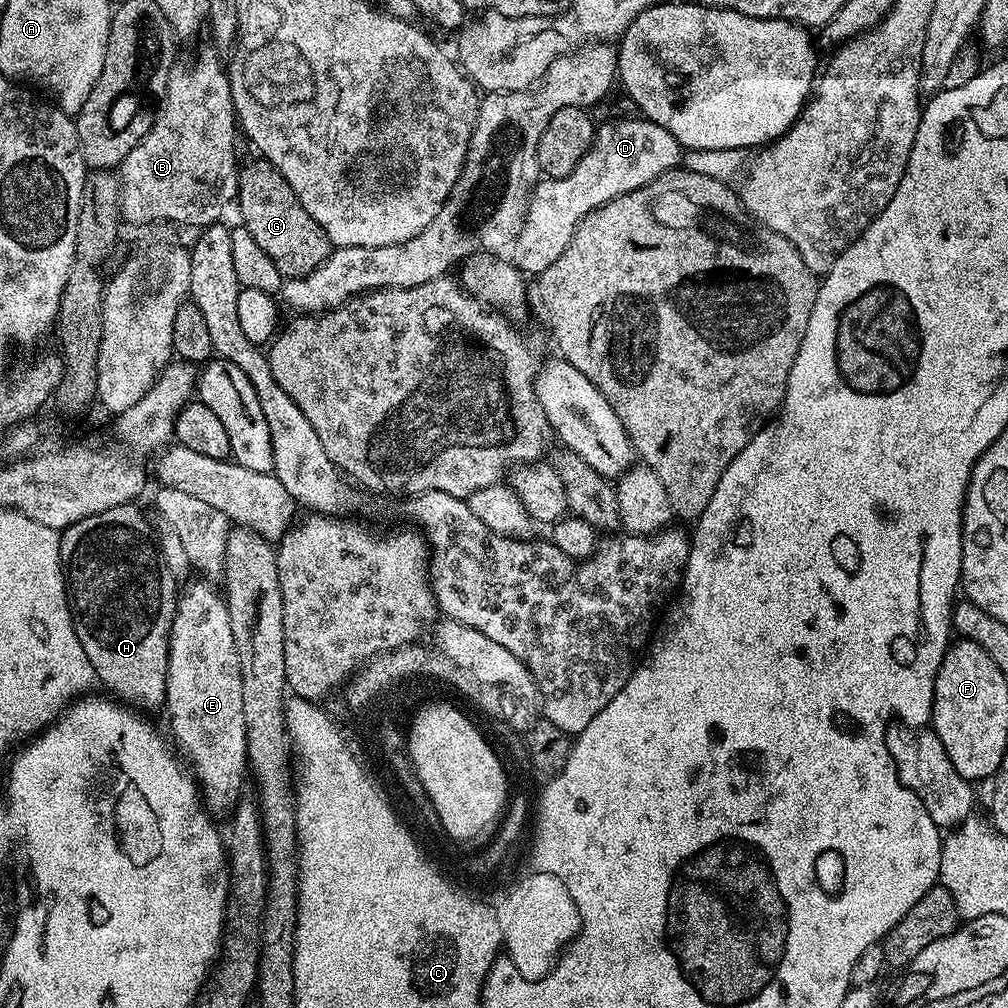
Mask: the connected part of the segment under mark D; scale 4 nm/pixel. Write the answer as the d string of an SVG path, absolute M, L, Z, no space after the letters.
M635 118L636 120L608 120L596 129L596 137L592 140L590 150L566 174L566 178L557 180L541 179L532 190L531 200L525 210L524 225L518 233L516 241L510 248L510 259L521 273L539 274L545 272L550 265L558 262L558 254L570 246L570 238L574 230L580 225L580 219L590 214L595 208L600 208L606 202L618 198L622 194L630 194L630 190L638 190L643 184L648 184L654 178L658 178L664 172L673 171L681 163L682 149L674 134L662 126L658 126L653 120Z

